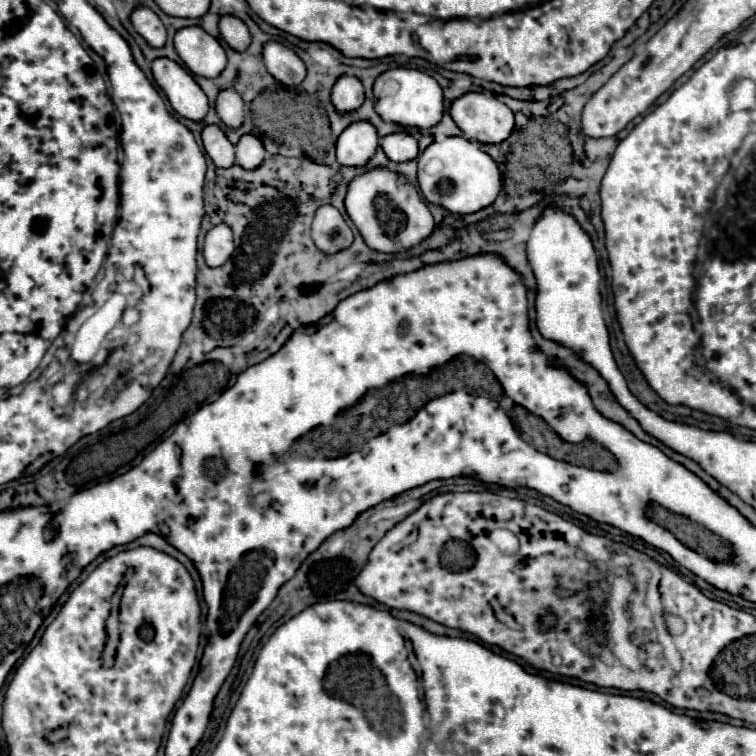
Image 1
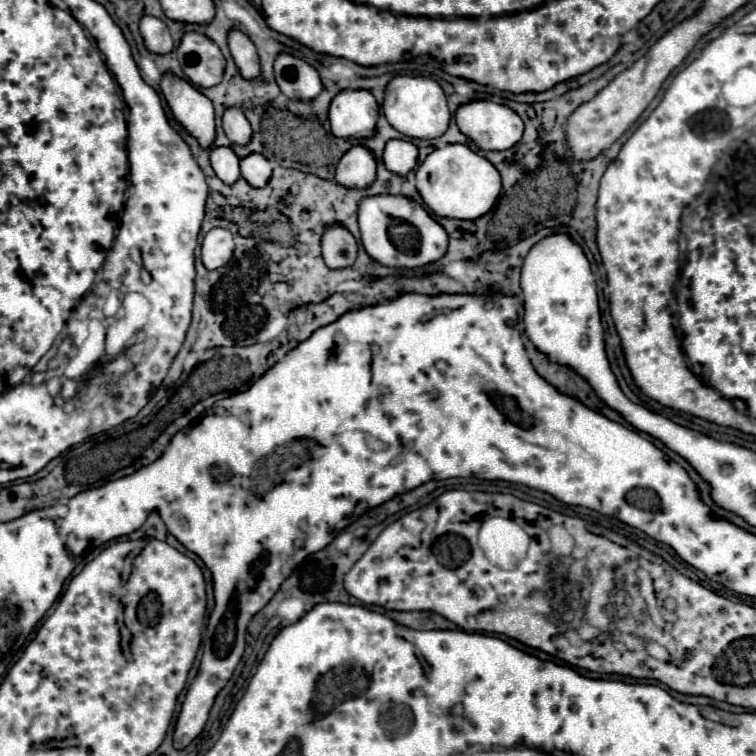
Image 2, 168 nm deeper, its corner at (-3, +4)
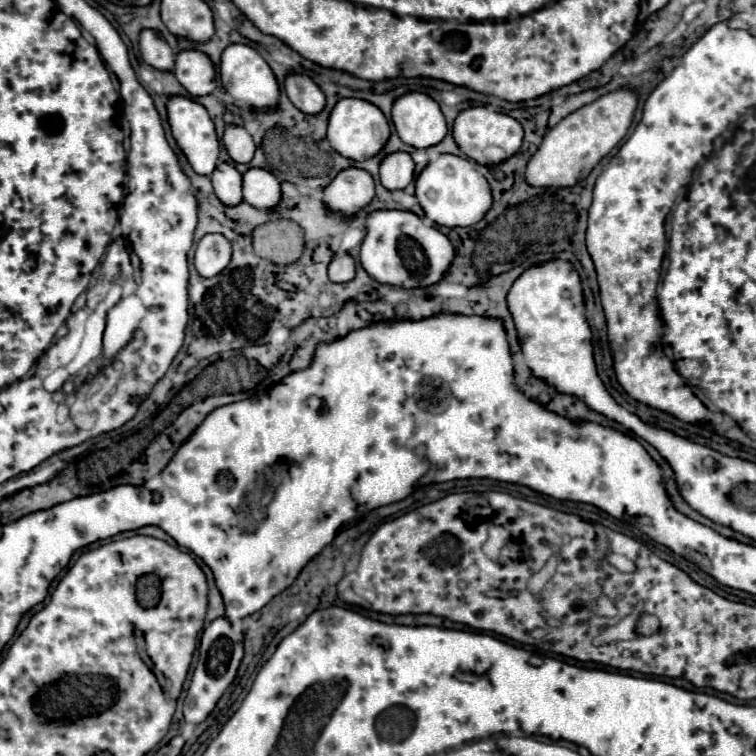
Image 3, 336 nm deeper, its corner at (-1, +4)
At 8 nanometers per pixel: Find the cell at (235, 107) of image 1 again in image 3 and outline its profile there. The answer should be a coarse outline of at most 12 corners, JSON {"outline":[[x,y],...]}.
{"outline":[[229,125],[223,145],[235,163],[249,163],[257,149],[243,127]]}

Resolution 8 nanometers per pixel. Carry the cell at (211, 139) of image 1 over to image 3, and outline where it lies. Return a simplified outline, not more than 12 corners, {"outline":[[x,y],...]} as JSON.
{"outline":[[219,163],[211,175],[223,205],[239,205],[241,173]]}

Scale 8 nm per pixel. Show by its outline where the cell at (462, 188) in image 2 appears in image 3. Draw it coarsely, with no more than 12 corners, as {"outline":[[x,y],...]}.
{"outline":[[439,155],[415,181],[427,219],[475,225],[493,203],[469,161]]}

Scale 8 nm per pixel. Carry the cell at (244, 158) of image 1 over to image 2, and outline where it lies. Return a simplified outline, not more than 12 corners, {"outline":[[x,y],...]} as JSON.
{"outline":[[261,153],[241,159],[241,177],[253,187],[267,185],[271,163]]}

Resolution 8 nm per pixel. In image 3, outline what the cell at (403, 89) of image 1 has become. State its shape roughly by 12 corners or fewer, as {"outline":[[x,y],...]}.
{"outline":[[407,93],[391,119],[401,141],[417,149],[447,133],[437,101]]}

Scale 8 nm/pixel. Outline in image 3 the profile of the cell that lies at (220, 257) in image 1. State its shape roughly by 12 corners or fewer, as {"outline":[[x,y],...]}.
{"outline":[[211,233],[197,243],[195,269],[219,275],[231,261],[231,243]]}

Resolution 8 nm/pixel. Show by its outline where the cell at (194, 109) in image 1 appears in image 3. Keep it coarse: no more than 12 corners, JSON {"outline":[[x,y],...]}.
{"outline":[[167,103],[171,135],[193,171],[211,175],[219,141],[207,109]]}

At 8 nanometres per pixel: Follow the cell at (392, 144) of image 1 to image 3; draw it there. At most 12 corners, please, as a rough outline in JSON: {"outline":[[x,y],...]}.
{"outline":[[391,153],[381,163],[381,185],[405,189],[415,177],[409,153]]}

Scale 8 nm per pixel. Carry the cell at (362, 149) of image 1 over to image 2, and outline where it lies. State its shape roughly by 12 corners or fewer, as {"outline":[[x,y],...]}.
{"outline":[[357,143],[335,181],[363,189],[375,181],[375,153]]}

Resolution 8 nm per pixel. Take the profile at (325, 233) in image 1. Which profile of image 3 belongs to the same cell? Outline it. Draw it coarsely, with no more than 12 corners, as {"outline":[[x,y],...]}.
{"outline":[[351,255],[335,257],[329,265],[333,283],[347,283],[355,277]]}

